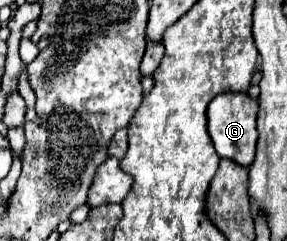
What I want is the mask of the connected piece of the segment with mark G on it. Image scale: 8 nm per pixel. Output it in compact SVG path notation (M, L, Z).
M244 92L218 94L208 104L208 114L206 114L208 116L208 134L214 142L214 148L220 158L230 158L240 166L250 166L254 162L256 142L258 142L256 112L258 112L258 102L252 100Z

